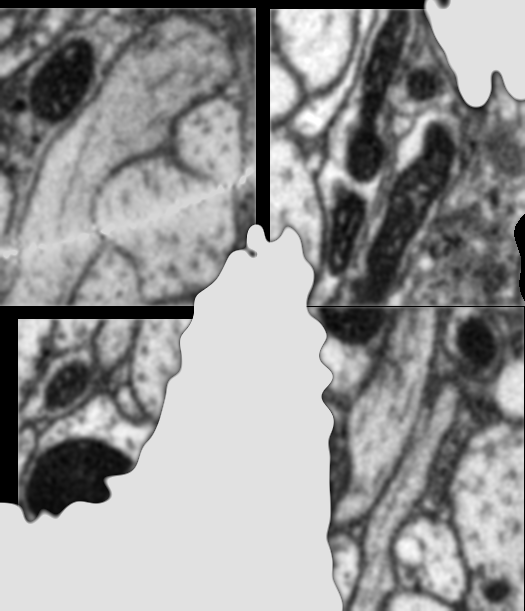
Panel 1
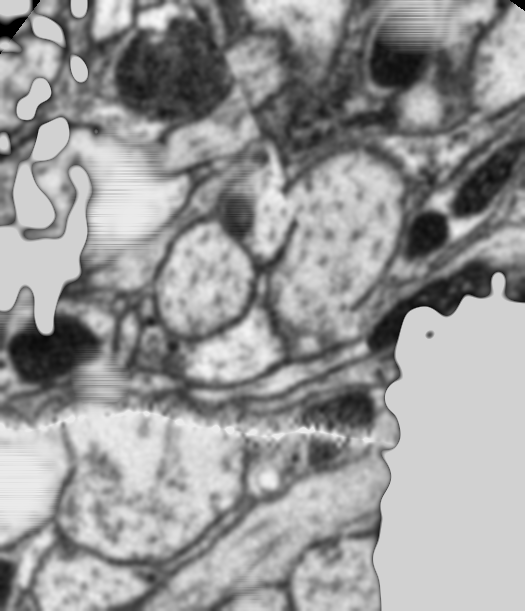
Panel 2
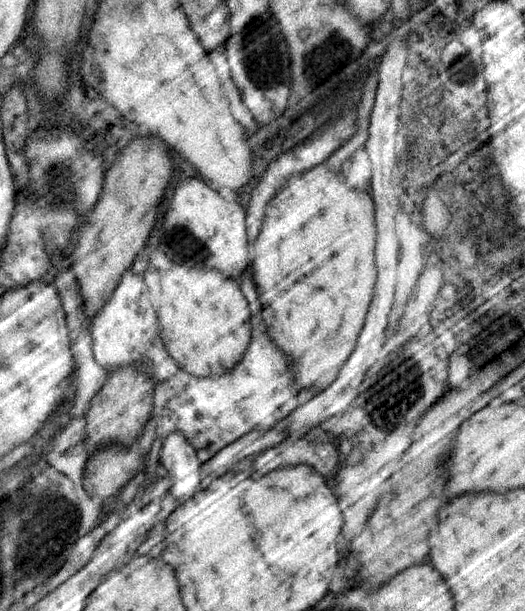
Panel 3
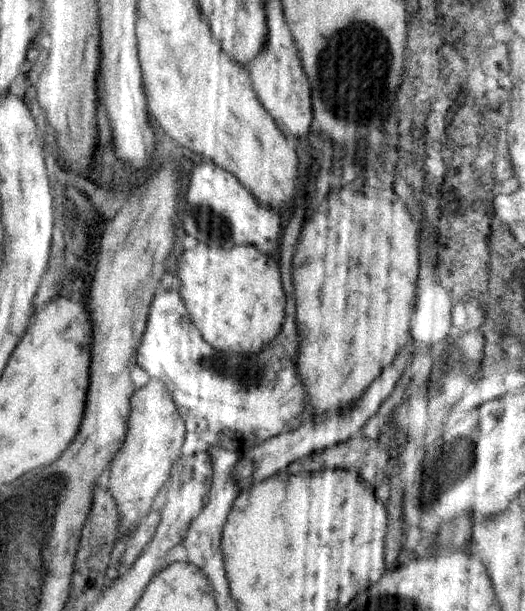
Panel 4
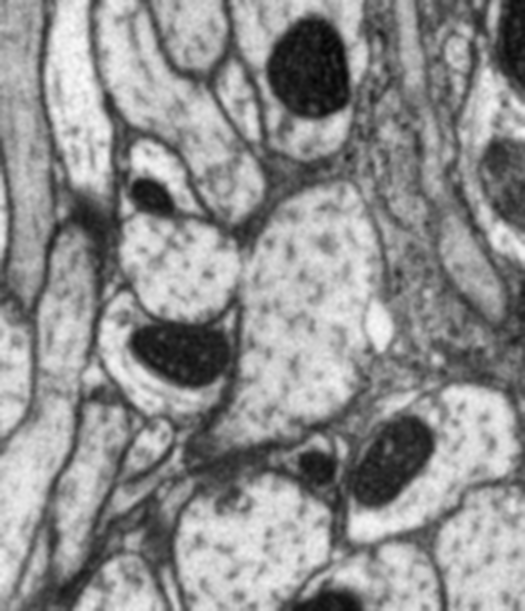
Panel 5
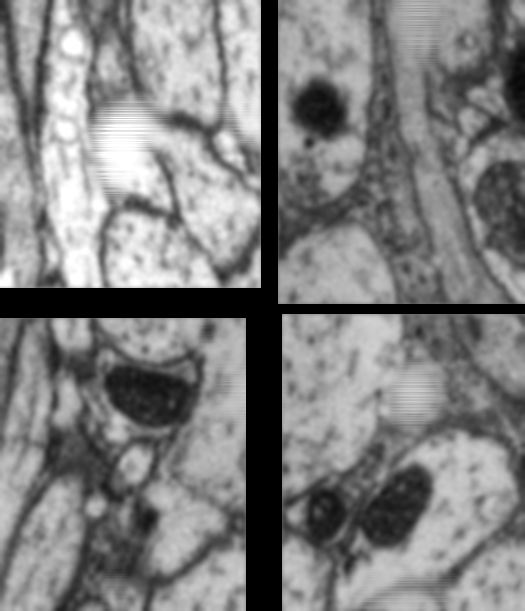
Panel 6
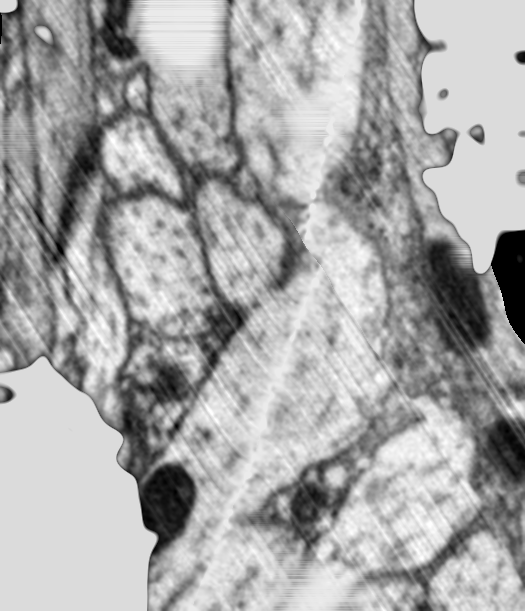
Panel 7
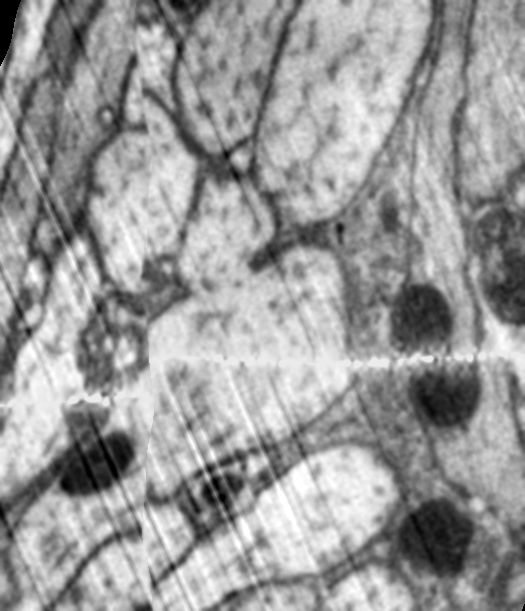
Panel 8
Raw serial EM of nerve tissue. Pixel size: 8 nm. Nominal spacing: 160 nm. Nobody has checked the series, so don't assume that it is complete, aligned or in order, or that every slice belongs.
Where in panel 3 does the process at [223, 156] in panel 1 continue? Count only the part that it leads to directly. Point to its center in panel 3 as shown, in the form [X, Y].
[496, 449]

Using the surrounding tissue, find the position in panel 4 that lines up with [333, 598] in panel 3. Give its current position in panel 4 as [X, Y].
[381, 585]

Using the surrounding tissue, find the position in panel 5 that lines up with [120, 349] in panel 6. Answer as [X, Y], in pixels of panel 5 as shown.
[146, 308]

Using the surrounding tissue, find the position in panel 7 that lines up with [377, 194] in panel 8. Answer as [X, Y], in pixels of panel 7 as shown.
[362, 167]

